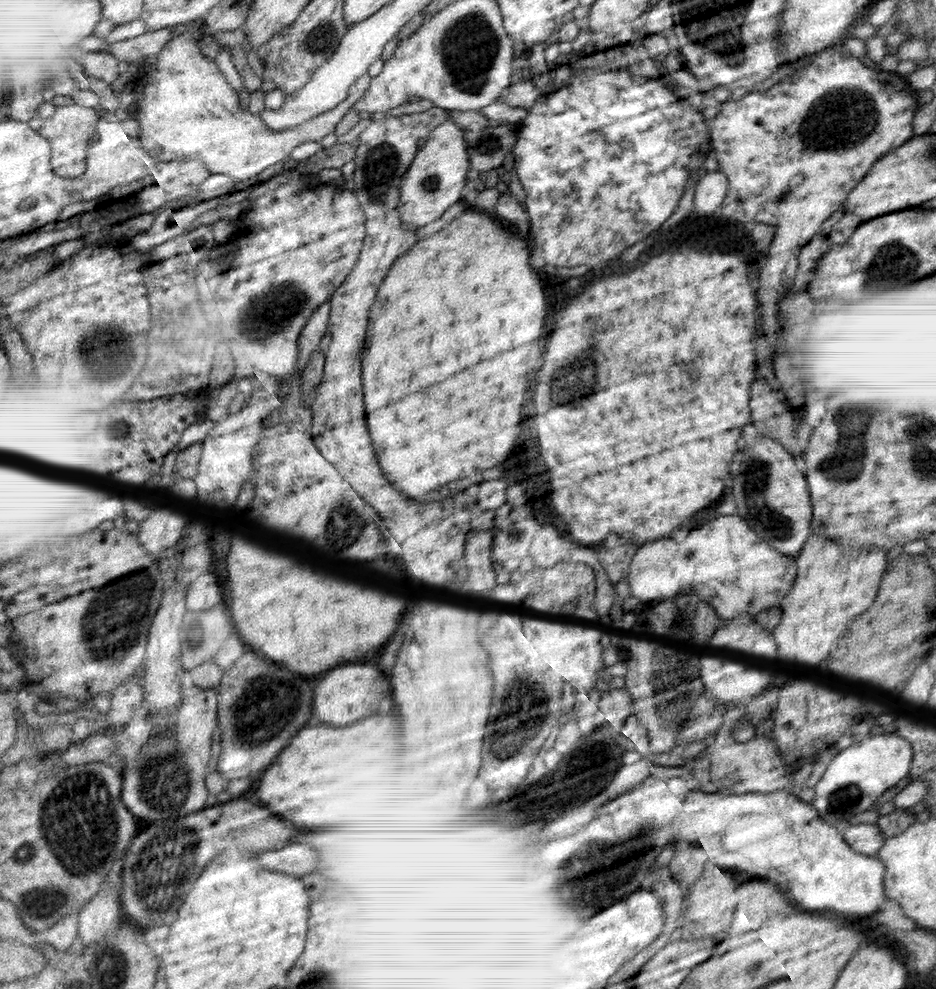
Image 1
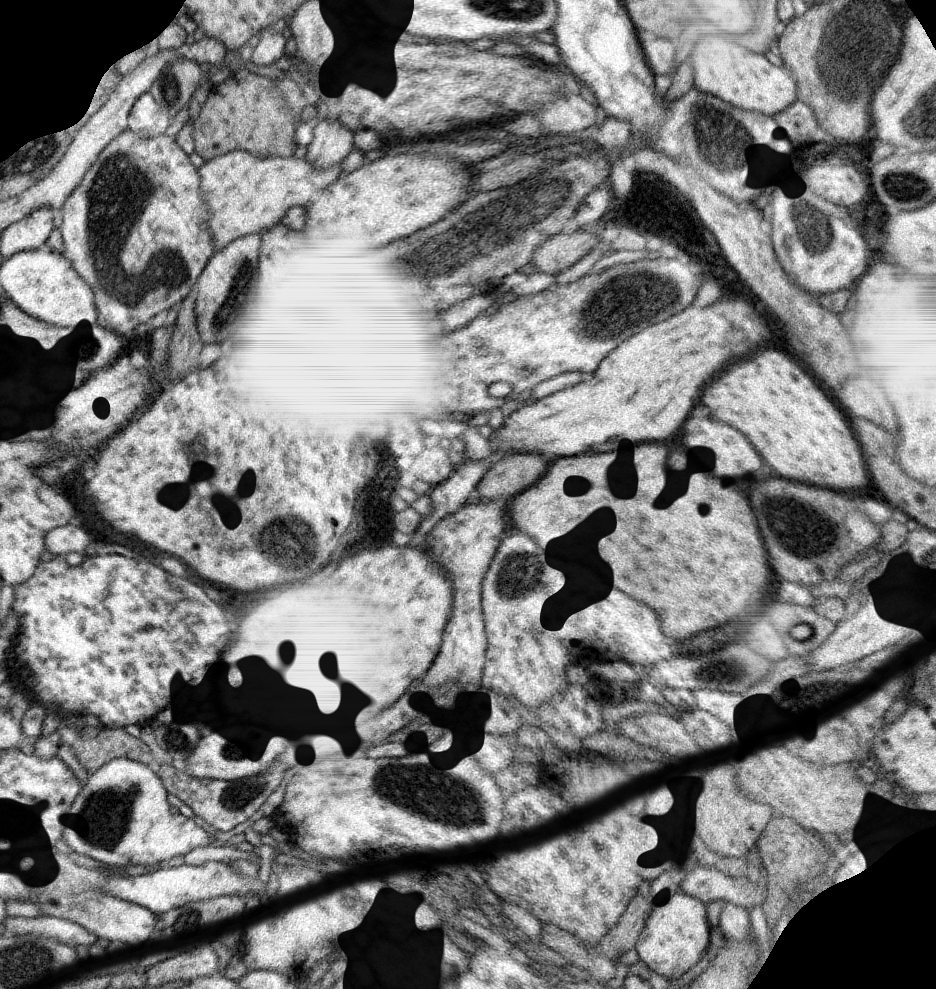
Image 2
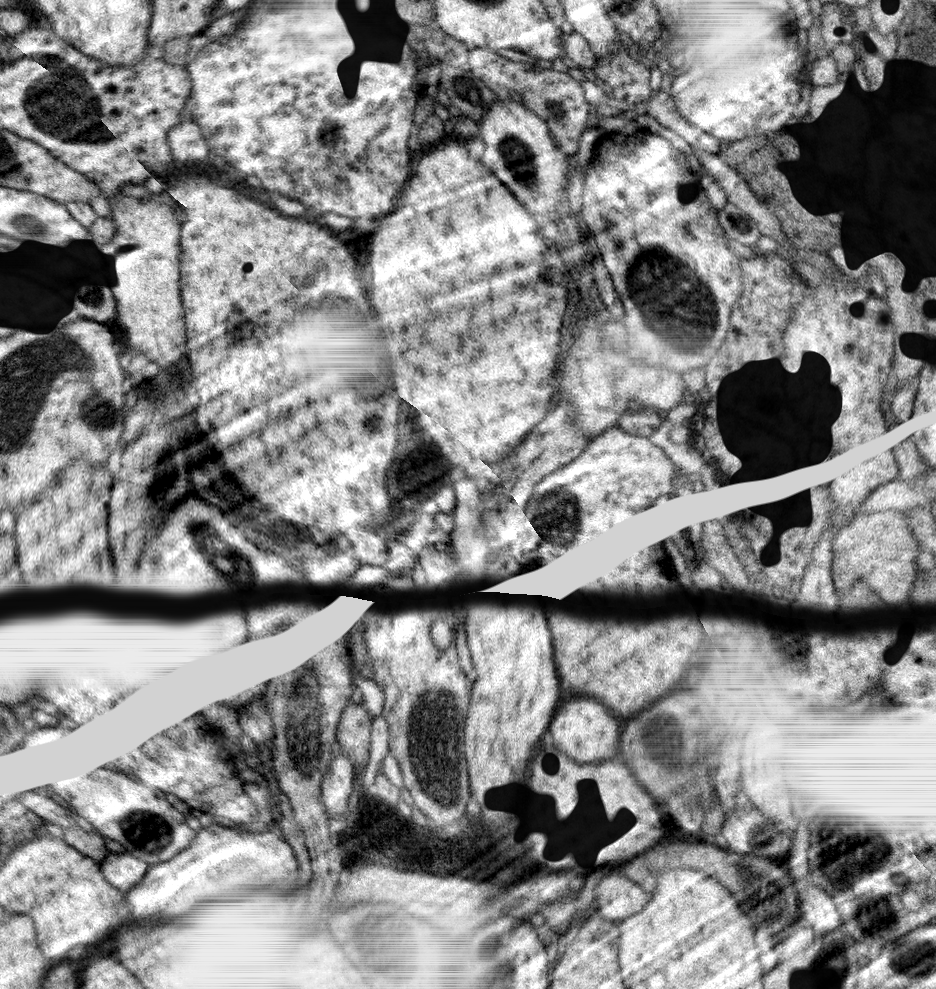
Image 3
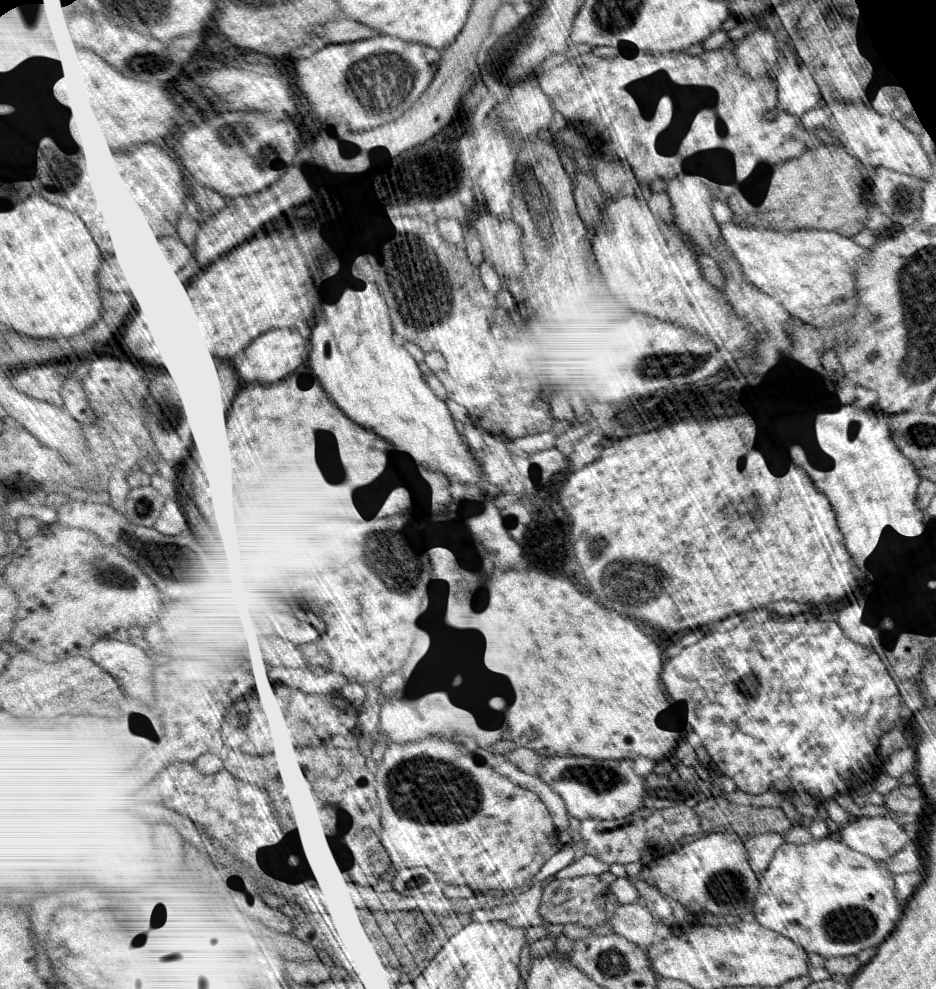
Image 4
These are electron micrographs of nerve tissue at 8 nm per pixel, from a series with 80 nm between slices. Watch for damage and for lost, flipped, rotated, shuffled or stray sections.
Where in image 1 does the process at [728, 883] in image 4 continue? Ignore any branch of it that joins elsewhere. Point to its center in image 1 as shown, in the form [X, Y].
[459, 57]

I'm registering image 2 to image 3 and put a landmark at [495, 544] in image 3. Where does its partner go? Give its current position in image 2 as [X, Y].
[462, 519]

